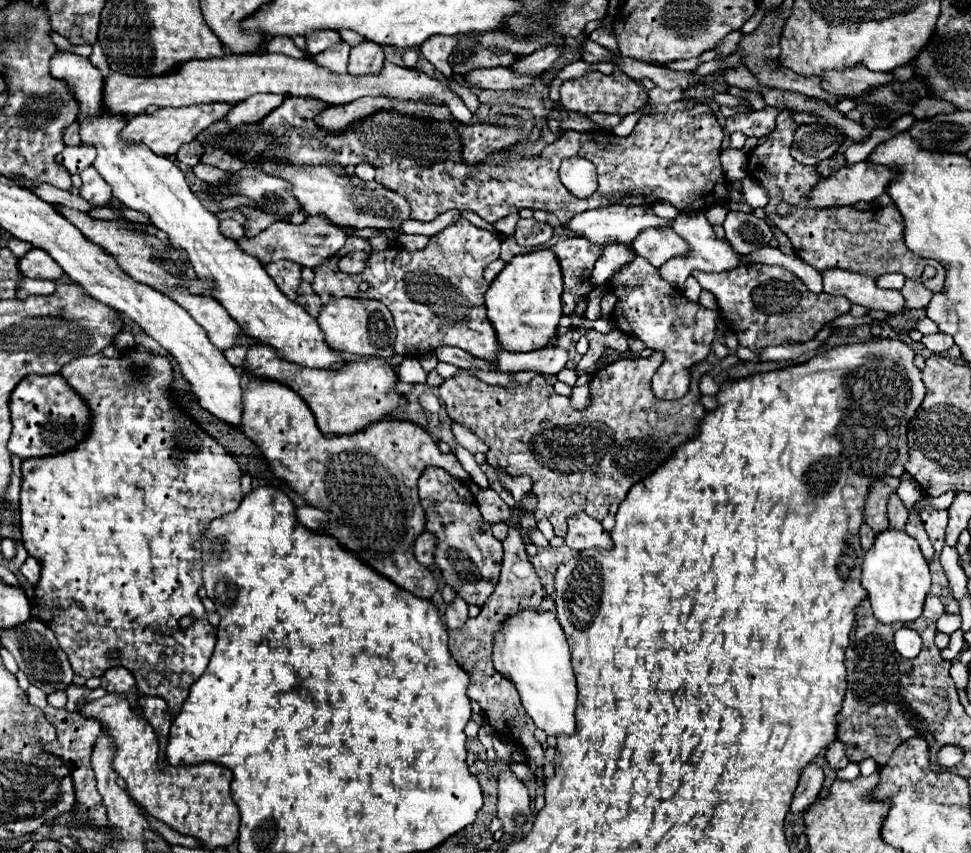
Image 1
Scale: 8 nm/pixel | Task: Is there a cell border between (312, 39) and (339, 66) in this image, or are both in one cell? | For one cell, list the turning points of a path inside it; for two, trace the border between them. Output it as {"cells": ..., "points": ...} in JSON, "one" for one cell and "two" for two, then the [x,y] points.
{"cells":"two","points":[[312,57],[315,57],[318,53],[322,53],[322,51],[326,51],[326,49],[331,49],[334,45],[339,44],[341,40]]}

